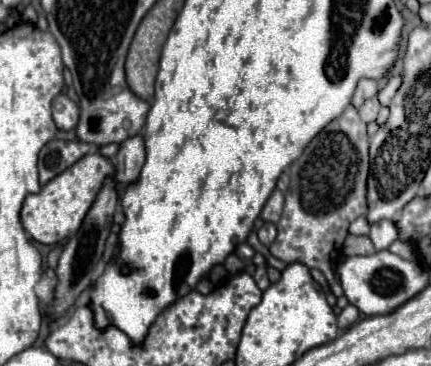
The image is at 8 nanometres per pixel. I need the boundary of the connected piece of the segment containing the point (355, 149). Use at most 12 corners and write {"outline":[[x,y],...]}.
{"outline":[[348,106],[290,166],[272,256],[324,272],[366,214],[368,134]]}

